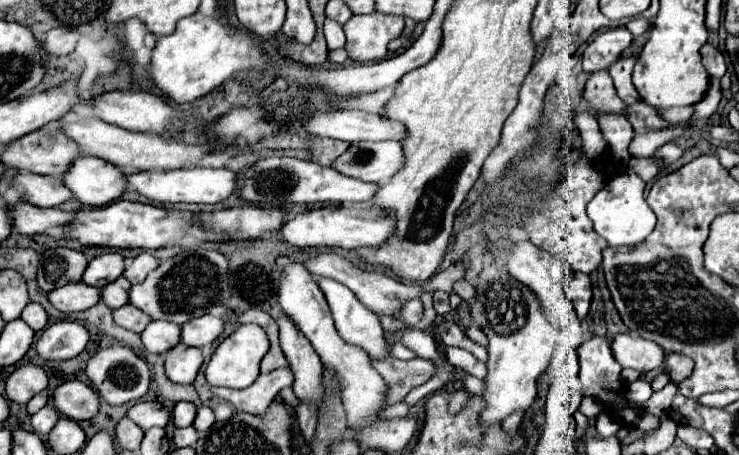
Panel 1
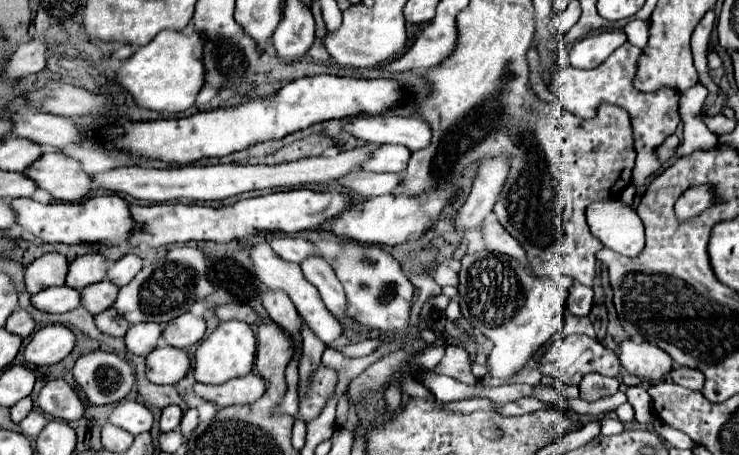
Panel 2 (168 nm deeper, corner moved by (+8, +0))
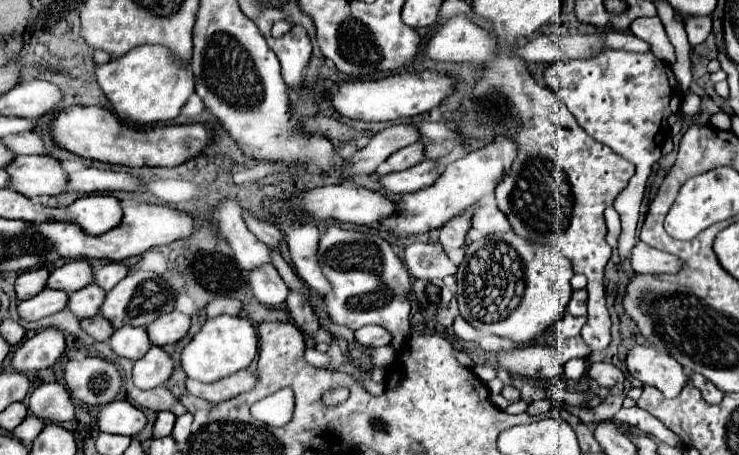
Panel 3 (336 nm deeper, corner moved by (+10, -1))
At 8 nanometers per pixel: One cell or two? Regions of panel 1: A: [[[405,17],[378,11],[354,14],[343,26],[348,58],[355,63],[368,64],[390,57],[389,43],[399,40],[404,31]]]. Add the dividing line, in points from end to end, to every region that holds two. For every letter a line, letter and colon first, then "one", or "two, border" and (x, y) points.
A: one

